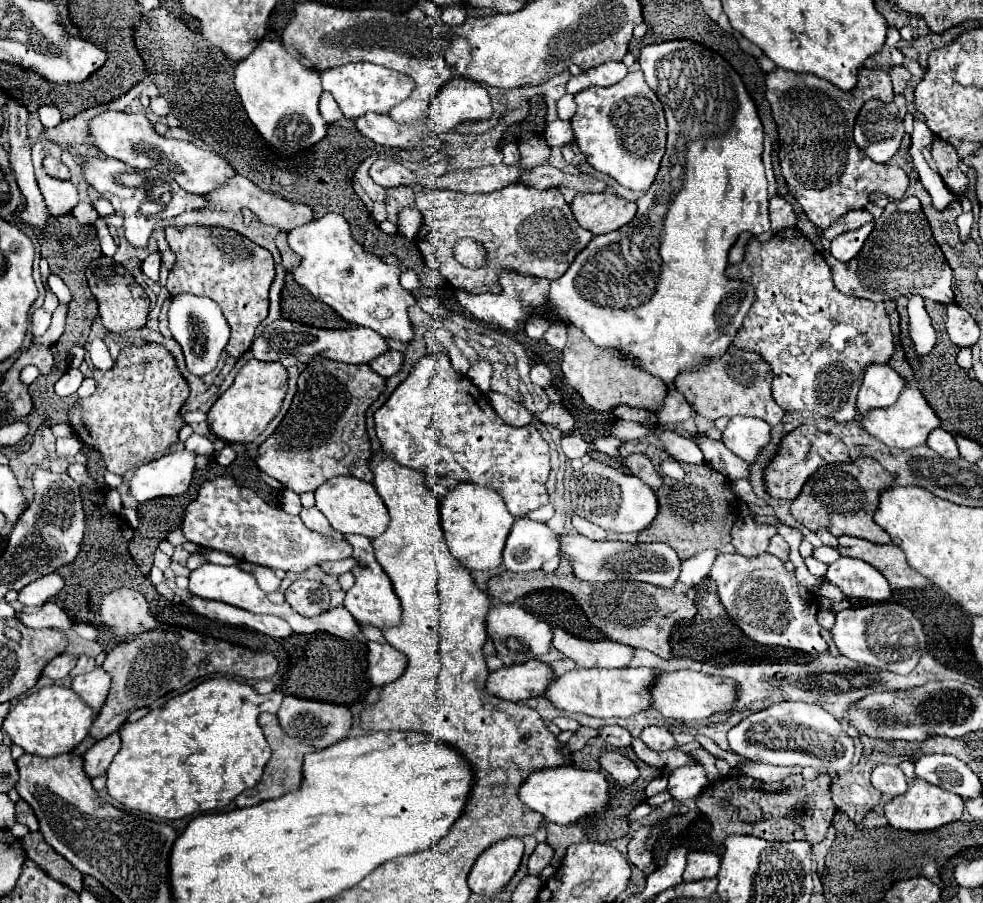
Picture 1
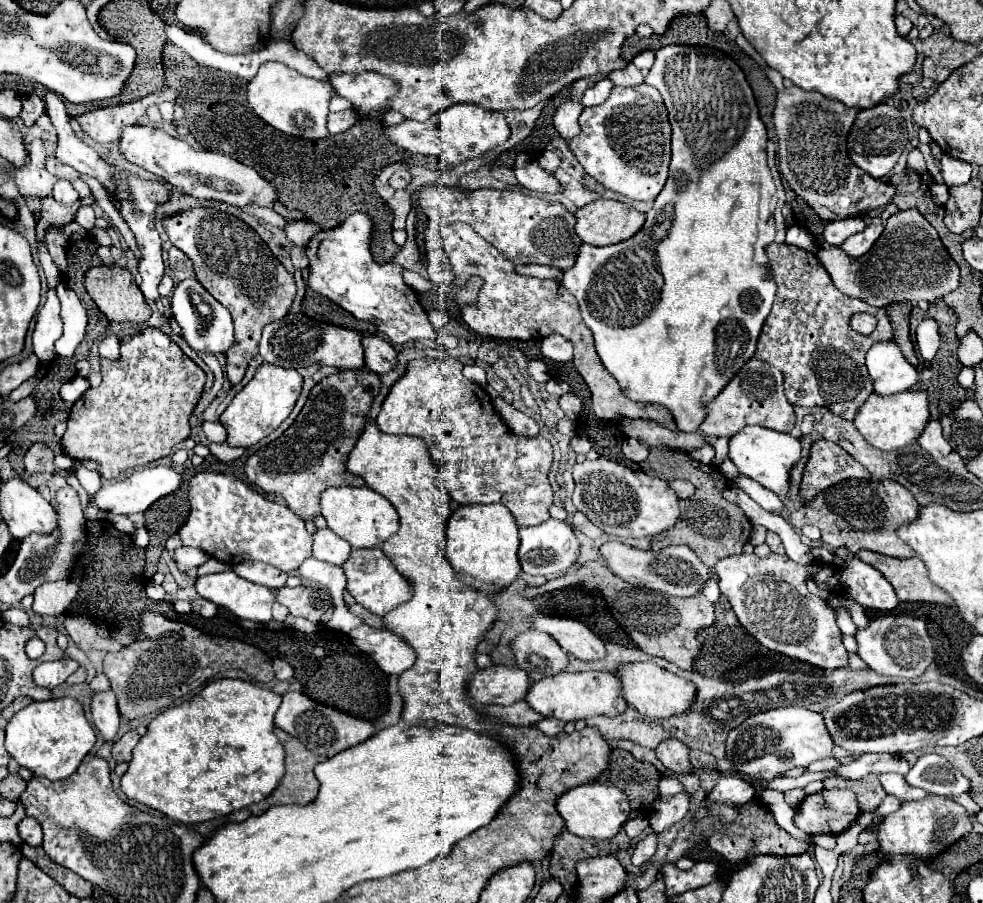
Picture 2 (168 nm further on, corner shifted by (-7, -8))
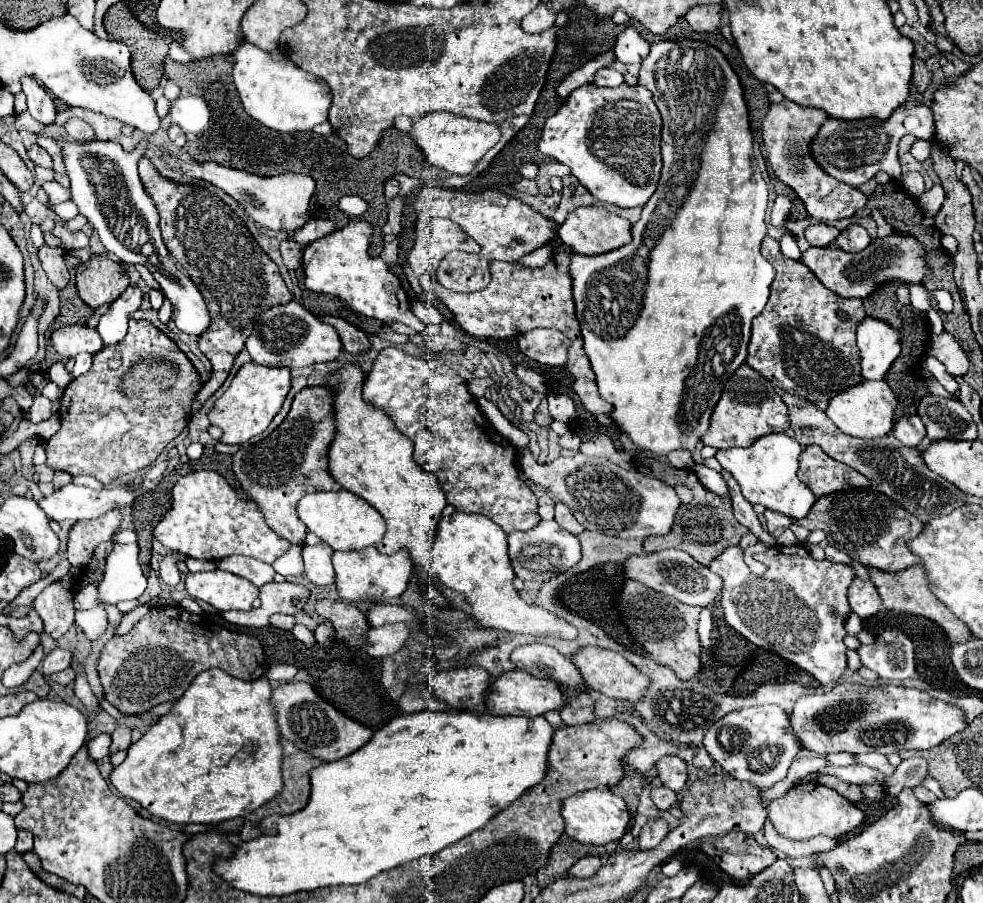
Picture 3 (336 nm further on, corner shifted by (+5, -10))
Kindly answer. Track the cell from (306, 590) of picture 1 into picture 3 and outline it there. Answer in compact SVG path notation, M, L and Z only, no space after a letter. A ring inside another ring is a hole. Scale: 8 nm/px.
M268 582L260 588L260 606L248 612L224 612L224 620L236 626L264 628L272 614L296 614L306 604L310 592L294 582Z

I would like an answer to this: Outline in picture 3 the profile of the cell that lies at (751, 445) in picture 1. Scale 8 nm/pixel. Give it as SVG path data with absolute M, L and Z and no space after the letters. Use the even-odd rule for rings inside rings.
M768 434L764 438L758 438L748 448L718 450L716 460L722 464L724 470L728 470L736 478L742 490L742 496L750 504L762 504L768 510L776 510L794 520L800 520L808 514L808 510L816 502L816 496L812 494L812 490L806 484L802 484L796 476L800 452L802 452L802 446L792 436Z

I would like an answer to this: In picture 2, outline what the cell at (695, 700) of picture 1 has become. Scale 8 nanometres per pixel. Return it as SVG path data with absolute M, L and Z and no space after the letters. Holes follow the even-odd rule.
M648 662L624 664L624 668L618 670L618 676L622 680L624 698L642 716L648 716L648 718L682 716L682 714L688 714L696 704L696 684L692 684L690 680L680 678L680 676L676 676L656 664L648 664Z

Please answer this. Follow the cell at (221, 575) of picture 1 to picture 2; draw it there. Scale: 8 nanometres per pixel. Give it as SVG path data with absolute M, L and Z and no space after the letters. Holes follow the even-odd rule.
M232 570L200 576L196 592L238 618L260 624L272 622L272 590L240 578Z

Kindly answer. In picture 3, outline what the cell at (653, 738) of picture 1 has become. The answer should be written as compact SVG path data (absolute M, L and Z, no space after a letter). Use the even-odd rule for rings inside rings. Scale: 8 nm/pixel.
M662 758L658 760L658 778L662 784L674 792L680 792L686 786L688 774L686 774L686 764L680 758Z

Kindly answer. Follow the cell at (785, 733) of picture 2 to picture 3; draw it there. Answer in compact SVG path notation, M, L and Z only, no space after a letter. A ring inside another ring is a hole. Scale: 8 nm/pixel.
M778 706L742 708L722 716L706 730L704 748L730 776L756 782L762 790L784 780L794 756L802 750L788 730L788 714Z

